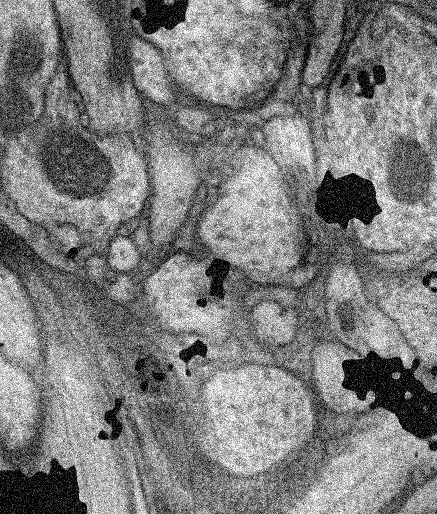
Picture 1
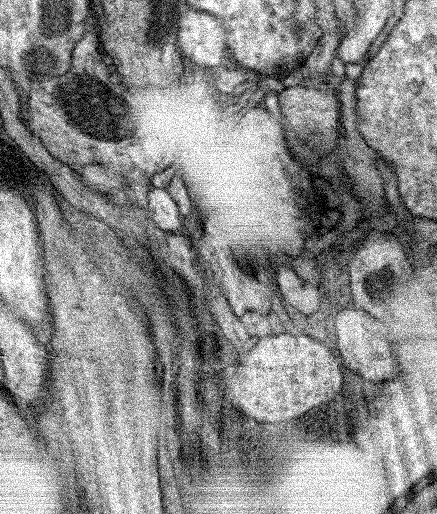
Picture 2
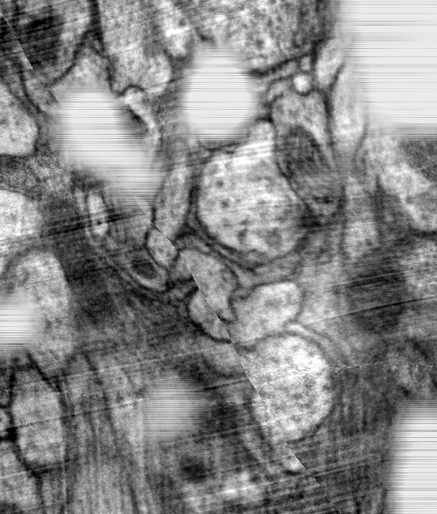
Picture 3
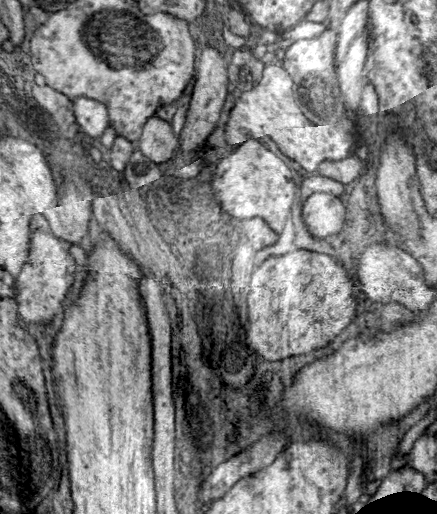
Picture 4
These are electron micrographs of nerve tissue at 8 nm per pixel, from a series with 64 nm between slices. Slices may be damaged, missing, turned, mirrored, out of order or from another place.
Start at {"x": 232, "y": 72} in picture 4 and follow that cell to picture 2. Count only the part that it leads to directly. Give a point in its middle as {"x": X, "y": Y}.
{"x": 228, "y": 121}

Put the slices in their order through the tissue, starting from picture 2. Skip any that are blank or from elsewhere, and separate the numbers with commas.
2, 1, 4, 3

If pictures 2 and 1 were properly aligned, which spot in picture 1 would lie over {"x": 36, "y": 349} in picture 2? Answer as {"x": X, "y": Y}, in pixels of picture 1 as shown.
{"x": 29, "y": 385}

